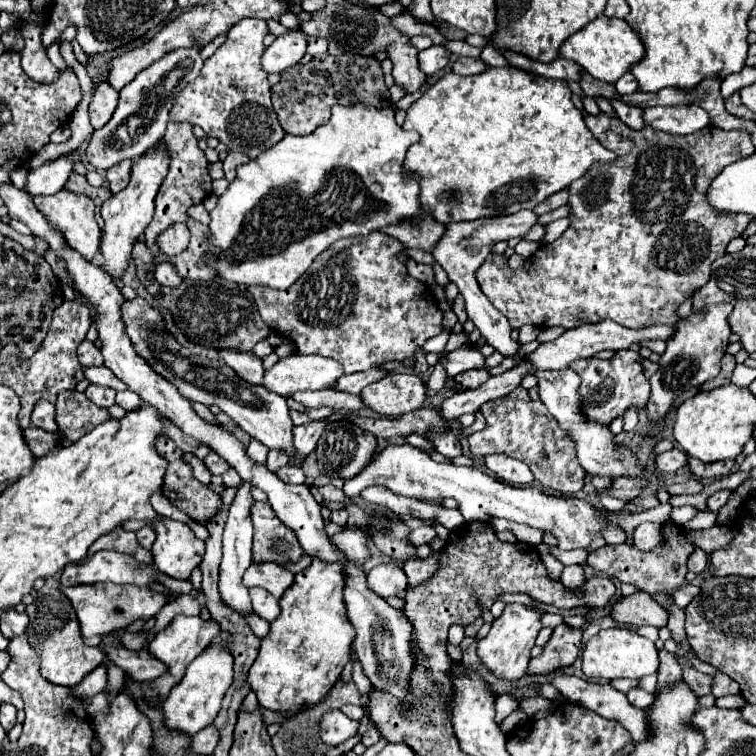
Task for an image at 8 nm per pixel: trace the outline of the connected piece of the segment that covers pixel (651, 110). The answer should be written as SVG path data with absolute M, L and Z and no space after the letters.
M696 105L688 107L648 107L644 111L644 121L648 125L654 125L654 129L660 129L664 133L674 135L688 135L694 131L704 129L710 123L710 117L704 109Z

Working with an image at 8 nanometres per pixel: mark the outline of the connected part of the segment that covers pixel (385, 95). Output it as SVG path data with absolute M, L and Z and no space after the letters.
M322 53L312 57L306 65L298 63L286 69L280 83L272 87L272 107L282 129L290 135L308 135L330 119L332 105L354 105L358 101L378 109L392 105L382 67L374 57L332 57L330 53Z

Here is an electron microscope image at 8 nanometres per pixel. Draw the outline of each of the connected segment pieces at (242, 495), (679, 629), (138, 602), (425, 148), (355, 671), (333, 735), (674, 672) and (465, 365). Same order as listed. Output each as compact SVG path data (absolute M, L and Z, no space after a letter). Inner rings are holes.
M244 483L242 489L238 491L230 513L228 513L228 521L224 525L224 557L220 563L220 581L218 581L218 589L220 589L220 597L222 601L236 613L240 613L242 617L252 613L252 603L250 603L250 595L248 595L248 587L242 585L242 575L244 571L250 567L252 563L252 521L250 521L250 505L252 505L252 497L250 497L250 483Z
M658 593L658 595L652 595L652 599L658 601L658 605L662 605L662 607L668 609L670 619L668 619L668 625L666 625L666 627L670 629L670 635L672 635L672 639L676 641L676 645L682 645L682 643L686 641L686 631L684 631L684 611L678 609L678 607L670 601L668 595Z
M110 581L106 583L94 583L94 585L74 585L68 589L62 589L64 595L70 599L78 621L80 631L84 637L94 635L108 635L120 629L126 629L134 621L148 621L160 613L160 609L168 603L166 593L158 593L150 587L140 585L114 585Z
M488 67L484 73L472 75L472 77L446 73L434 85L430 85L428 91L416 103L412 103L412 107L406 111L406 121L402 127L404 129L416 129L420 133L420 141L408 149L402 169L406 175L414 173L420 177L420 195L418 195L420 207L444 225L448 225L452 221L474 221L474 219L484 219L484 217L512 215L512 213L518 213L522 209L534 209L546 197L550 197L552 193L556 193L560 189L566 189L574 179L582 177L594 161L614 161L614 157L616 157L616 153L602 147L598 143L598 139L590 133L590 129L584 125L582 111L578 107L574 107L572 93L570 93L566 81L550 81L546 77L538 77L538 75L526 73L526 71L516 69L516 67ZM440 195L448 195L452 203L440 203L440 199L438 199Z
M350 649L350 657L352 657L352 681L356 683L356 689L360 691L360 695L362 695L362 705L364 705L364 703L368 701L368 691L372 689L372 683L370 683L368 677L362 673L362 667L360 667L358 659L356 659L354 649Z
M332 709L320 719L320 737L330 747L336 747L346 739L354 737L356 731L358 731L358 721L348 719L340 709Z
M660 651L660 667L658 667L658 683L656 683L656 693L664 691L666 687L680 683L682 681L682 667L676 661L674 655Z
M462 347L458 351L448 353L444 359L440 359L444 365L444 371L448 377L456 377L462 371L468 369L480 369L484 367L484 357L480 351L472 349L472 347Z

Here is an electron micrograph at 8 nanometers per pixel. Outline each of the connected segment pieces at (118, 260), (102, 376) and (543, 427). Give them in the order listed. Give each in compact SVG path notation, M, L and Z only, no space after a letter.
M166 145L162 149L148 149L132 167L132 177L126 189L120 193L112 195L104 205L100 207L100 215L104 219L104 229L102 229L102 243L100 243L100 253L104 255L104 265L102 269L118 281L132 259L132 247L138 241L138 237L144 233L148 223L152 221L154 215L154 197L160 189L160 183L164 181L168 171L168 149Z
M104 365L102 367L84 367L84 377L90 381L90 383L96 383L96 385L106 385L106 387L112 387L116 391L126 391L126 383L120 381L114 373L110 373L110 369L106 369Z
M519 386L506 397L484 403L480 411L486 417L486 429L468 437L472 457L504 453L508 457L524 461L534 473L536 481L540 481L544 489L556 495L574 495L584 487L586 471L582 469L582 465L578 465L574 441L570 441L570 437L566 437L556 420L548 416L546 407L540 407L538 401L532 401L527 389Z

